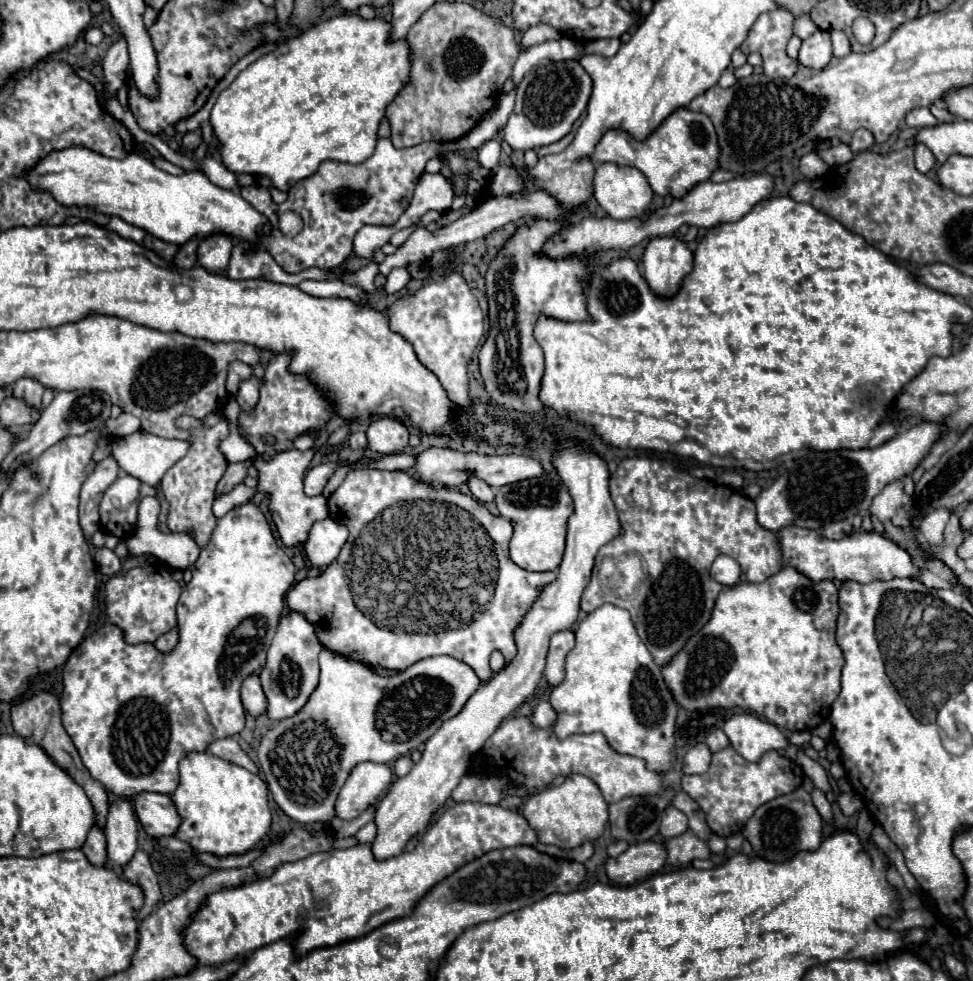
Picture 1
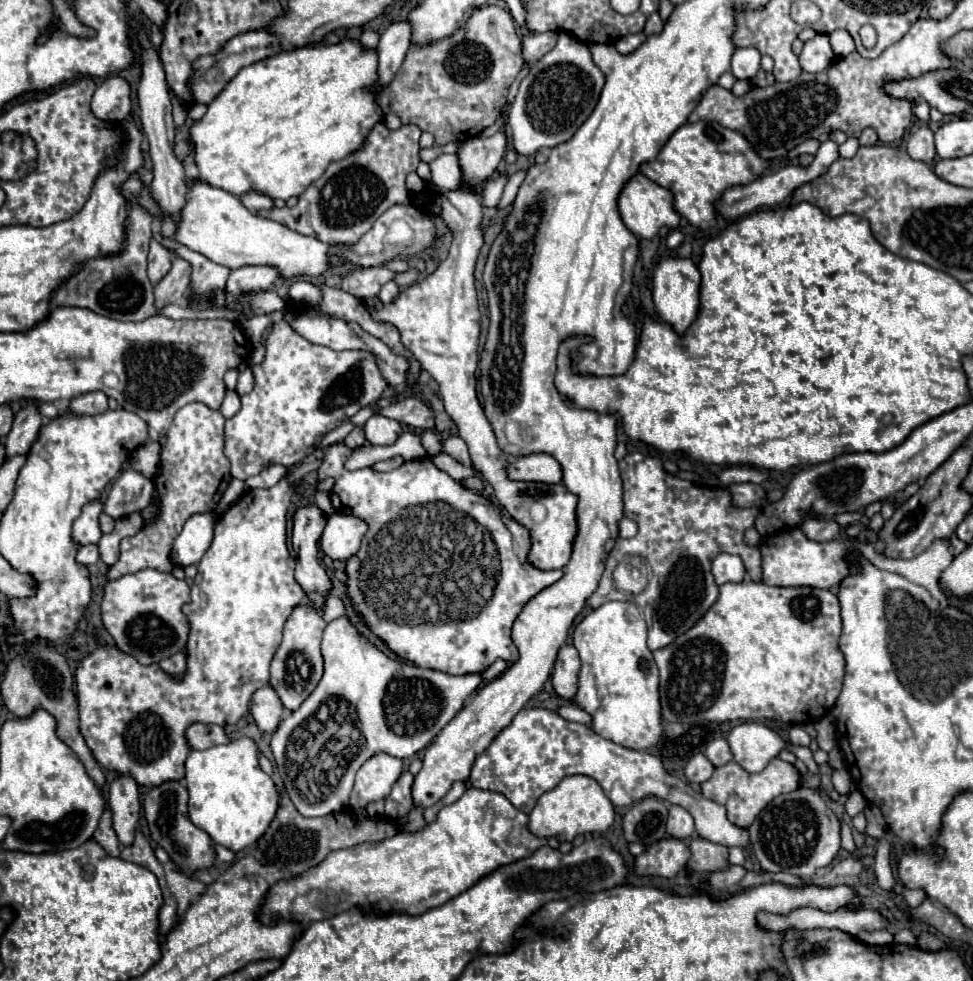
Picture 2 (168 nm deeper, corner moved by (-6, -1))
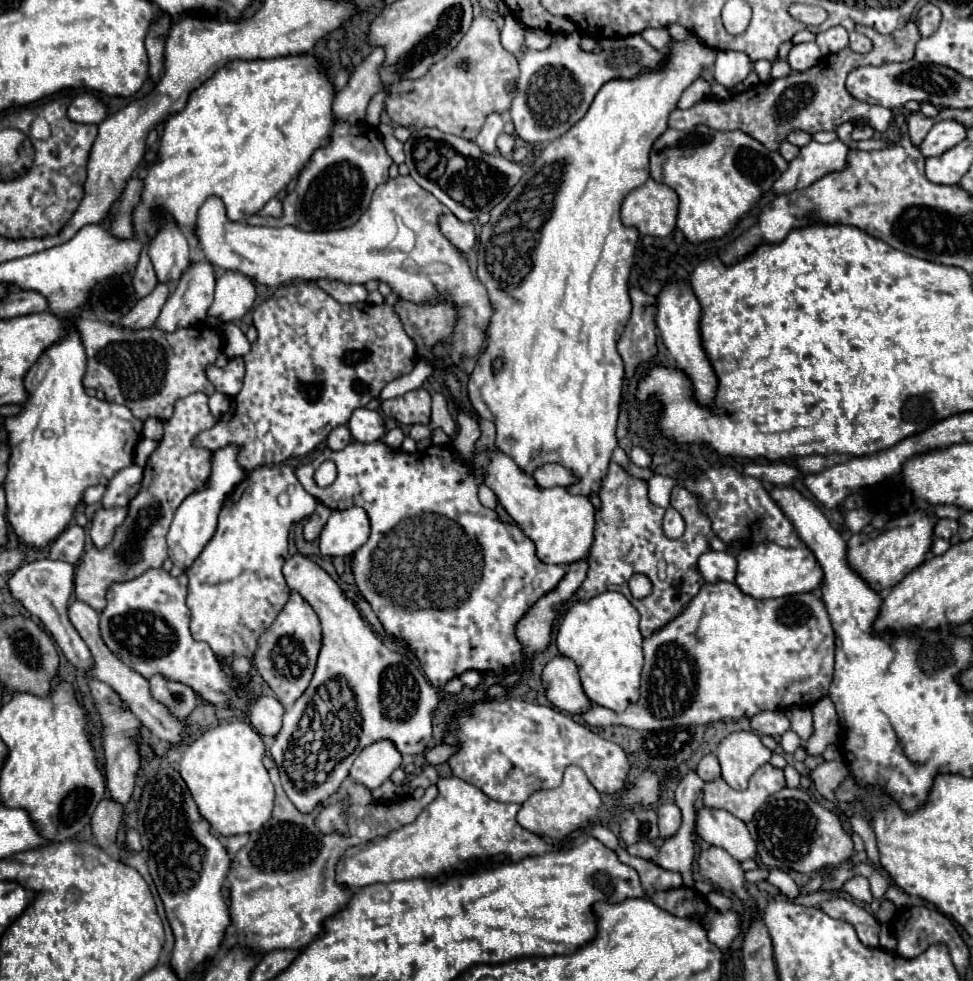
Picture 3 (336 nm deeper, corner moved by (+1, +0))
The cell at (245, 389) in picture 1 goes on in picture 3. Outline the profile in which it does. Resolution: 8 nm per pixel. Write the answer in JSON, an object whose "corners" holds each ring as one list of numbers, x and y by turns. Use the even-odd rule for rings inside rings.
{"corners":[[243,357,229,359,229,363,221,369,211,365,211,367,205,369,205,375,219,393,223,393,227,397,235,397,241,391,241,385,243,385,243,375,245,375]]}

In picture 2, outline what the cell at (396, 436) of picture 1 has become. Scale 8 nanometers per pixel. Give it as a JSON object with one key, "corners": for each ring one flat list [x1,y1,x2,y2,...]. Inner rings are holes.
{"corners":[[374,414,364,424,364,432,366,432,366,438,368,438,370,444,374,444,374,446,390,446,402,434,402,426,396,420,390,420,390,418,382,416,382,414]]}

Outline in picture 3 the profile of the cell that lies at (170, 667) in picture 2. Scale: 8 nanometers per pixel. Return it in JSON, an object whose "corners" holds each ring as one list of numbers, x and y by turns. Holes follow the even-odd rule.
{"corners":[[161,675,151,677,149,687,151,687,153,699,163,703,171,711,171,715,175,715,181,721,185,721,191,715,191,711,199,705,197,695,191,687,187,687,183,683,167,681]]}

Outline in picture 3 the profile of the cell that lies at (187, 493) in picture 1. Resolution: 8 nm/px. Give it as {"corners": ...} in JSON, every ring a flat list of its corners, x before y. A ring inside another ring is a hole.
{"corners":[[193,393,177,401,173,417,163,421,163,439,145,465,145,477,141,481,141,489,129,503,127,519,115,529,113,541,107,543,107,547,91,547,81,557,75,571,77,599,83,599,95,611,103,611,107,589,113,583,135,579,143,575,143,571,163,565,163,561,167,559,165,535,169,531,175,509,189,493,201,489,209,477,211,451,195,449,191,441,195,435,199,435,205,429,211,429,215,423,217,419,211,415,207,407,207,395]]}

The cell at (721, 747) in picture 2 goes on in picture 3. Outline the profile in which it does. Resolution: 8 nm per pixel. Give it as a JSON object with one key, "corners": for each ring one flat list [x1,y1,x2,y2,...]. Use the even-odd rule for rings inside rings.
{"corners":[[705,755,699,765,697,765,697,775,703,779,703,781,711,781,711,779,717,779,719,777,719,761,715,755]]}

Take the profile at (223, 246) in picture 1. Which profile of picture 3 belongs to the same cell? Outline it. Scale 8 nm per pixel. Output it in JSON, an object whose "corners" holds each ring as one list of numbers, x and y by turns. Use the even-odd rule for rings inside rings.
{"corners":[[193,263,169,295,155,321,161,331,175,331,179,327,195,327,207,321,207,309,213,303,215,275,209,263]]}

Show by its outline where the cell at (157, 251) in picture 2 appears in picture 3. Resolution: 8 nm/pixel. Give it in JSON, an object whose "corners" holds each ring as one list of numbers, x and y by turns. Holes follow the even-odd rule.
{"corners":[[143,251,141,255,141,261,135,269,135,275,133,275,133,287,135,287,135,293,139,295,139,299,143,299,145,295,149,295,157,285,157,277,155,277,155,271,153,271,153,265,151,265,151,259,147,255,147,251]]}

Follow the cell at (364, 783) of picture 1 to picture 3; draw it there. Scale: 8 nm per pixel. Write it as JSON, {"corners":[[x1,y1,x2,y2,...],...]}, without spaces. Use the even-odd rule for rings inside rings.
{"corners":[[381,739,359,753,351,767,351,777,369,789,377,789,399,765,401,753,397,747,389,739]]}

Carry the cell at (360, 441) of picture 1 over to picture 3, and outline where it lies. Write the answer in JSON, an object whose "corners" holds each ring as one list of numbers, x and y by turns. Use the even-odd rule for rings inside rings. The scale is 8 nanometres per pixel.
{"corners":[[345,425,335,427,327,437,327,447,333,451,341,451,343,447,347,447,347,443,351,443,351,433]]}

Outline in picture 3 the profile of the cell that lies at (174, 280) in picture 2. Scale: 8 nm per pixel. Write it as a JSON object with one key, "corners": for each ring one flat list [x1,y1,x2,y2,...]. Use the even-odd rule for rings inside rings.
{"corners":[[159,283,155,287,155,291,149,293,147,297,143,297,143,299,139,299,137,305,127,315,123,315,123,319,119,319,117,325,127,327,127,329,133,329,133,331,151,327,155,323,155,319,159,317,161,307,165,305,169,293,171,293,169,285,167,283]]}

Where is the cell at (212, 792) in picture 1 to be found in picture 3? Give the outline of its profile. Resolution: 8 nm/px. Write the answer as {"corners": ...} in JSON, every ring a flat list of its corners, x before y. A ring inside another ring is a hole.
{"corners":[[245,721,221,723,207,729,185,747,179,773,187,783,201,815,211,823,211,833,229,837,253,833,263,827,273,811,273,783,263,765,265,745,259,733]]}

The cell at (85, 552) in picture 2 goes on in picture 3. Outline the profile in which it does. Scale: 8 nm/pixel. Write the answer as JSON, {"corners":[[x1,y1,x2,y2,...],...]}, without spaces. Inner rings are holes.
{"corners":[[39,559,33,563,21,565,9,579,9,589,11,593,25,605,25,609,41,619,45,629,53,635,57,645,61,647,63,655,67,657,69,663,73,663,77,669,83,669,85,673,93,667,93,655,77,629,71,625,67,617,67,605,69,605,69,595,73,591,73,575,75,567,65,563,65,561,51,561,51,559]]}

